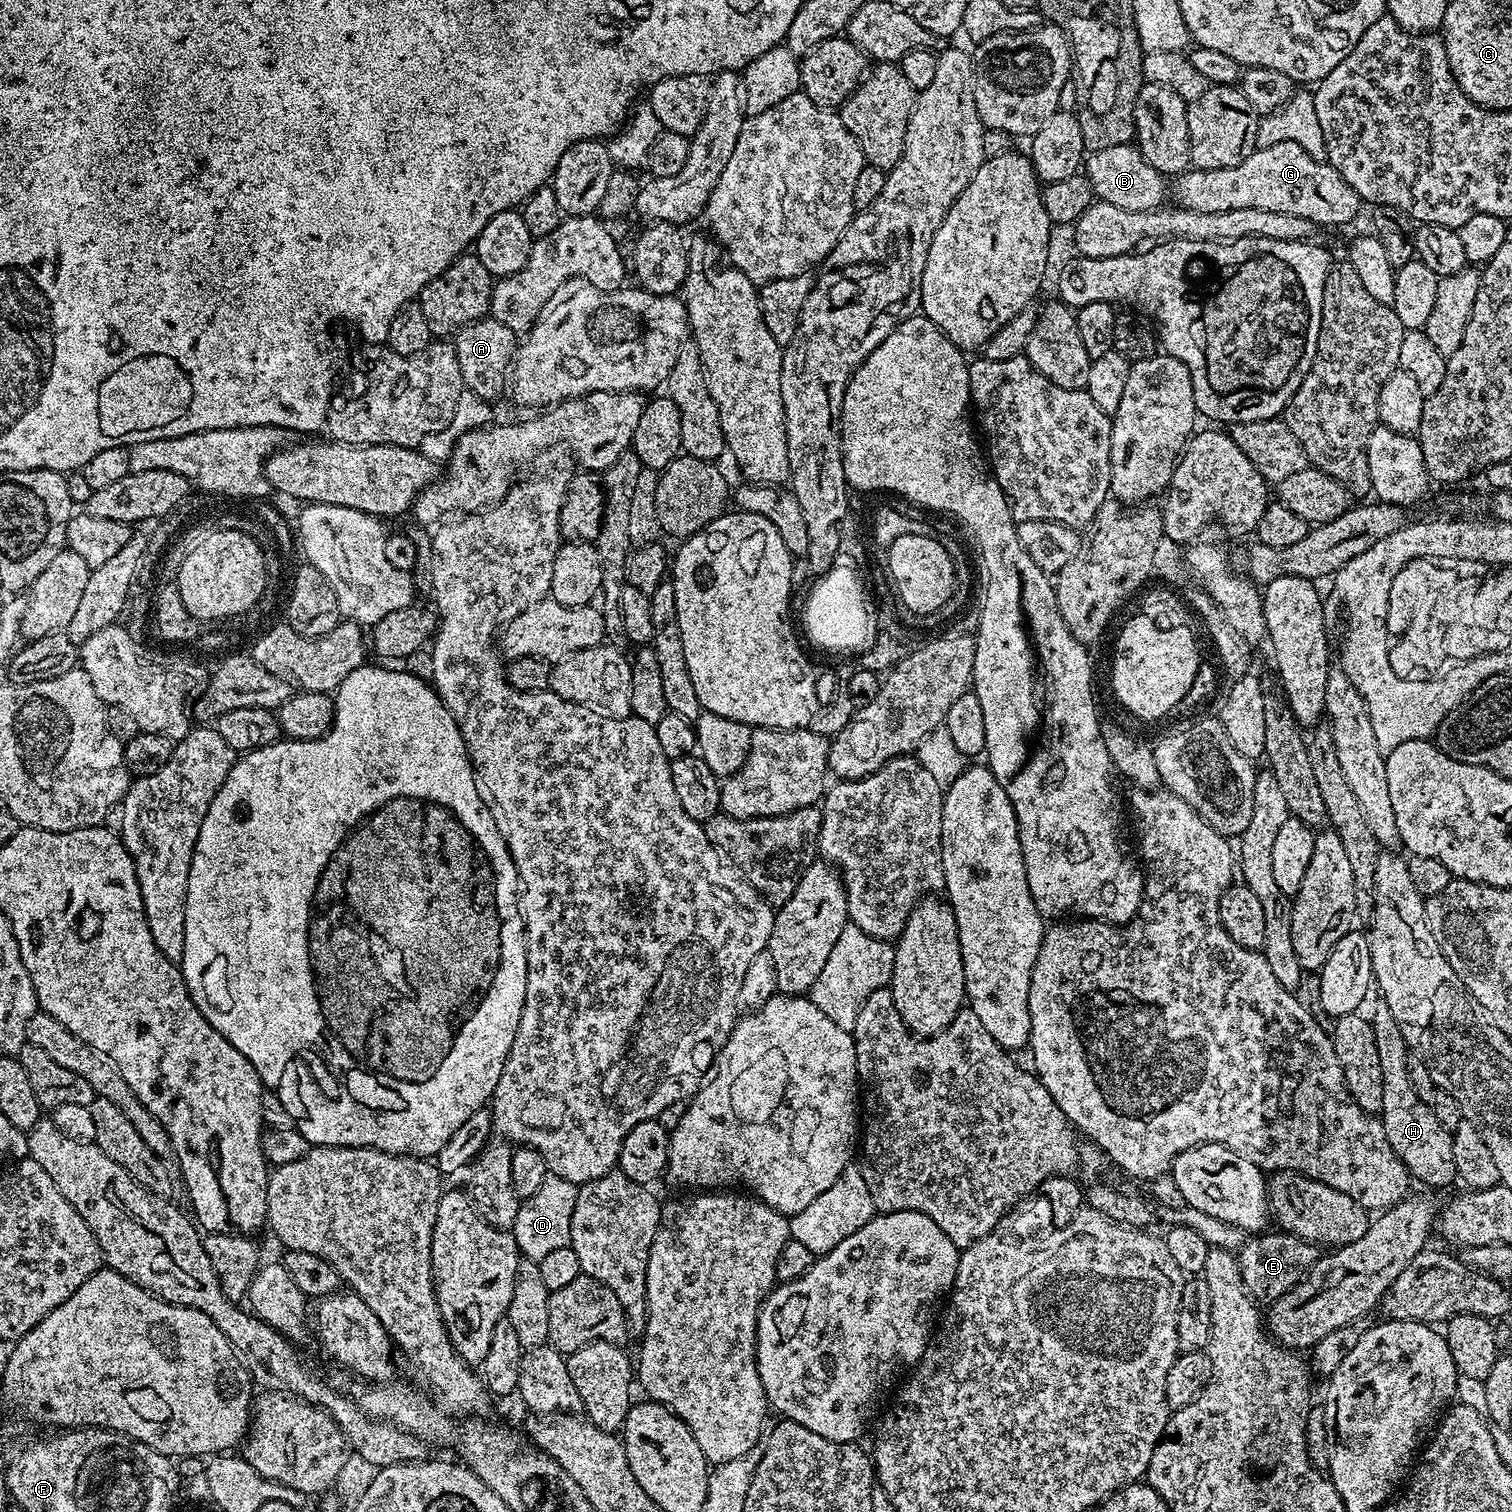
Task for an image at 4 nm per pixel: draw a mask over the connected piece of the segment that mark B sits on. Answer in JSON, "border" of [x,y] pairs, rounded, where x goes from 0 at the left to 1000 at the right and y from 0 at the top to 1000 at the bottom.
{"border":[[[748,95],[731,97],[726,101],[720,101],[716,108],[716,116],[725,132],[731,132],[734,136],[745,140],[761,140],[767,138],[770,127],[771,130],[771,117],[763,112],[763,110],[759,108]]]}

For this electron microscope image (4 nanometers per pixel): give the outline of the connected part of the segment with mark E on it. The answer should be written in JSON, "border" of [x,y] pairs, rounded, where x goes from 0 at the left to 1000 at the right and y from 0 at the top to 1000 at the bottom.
{"border":[[[839,813],[823,819],[823,823],[817,829],[823,854],[829,858],[839,857],[839,860],[845,860],[856,849],[863,846],[865,841],[870,837],[874,830],[871,823],[866,823],[864,820],[858,819],[855,815],[841,814]]]}

